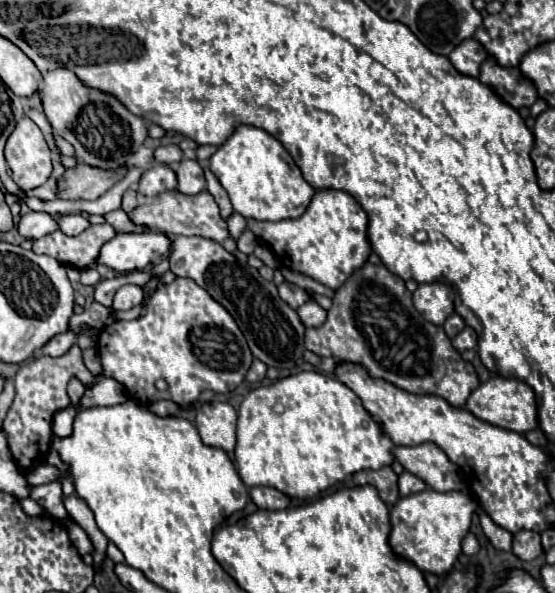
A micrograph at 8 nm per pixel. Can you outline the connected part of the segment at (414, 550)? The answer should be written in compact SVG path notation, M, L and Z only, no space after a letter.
M426 488L424 492L404 496L394 504L390 512L392 548L398 556L410 560L420 570L444 574L452 568L458 554L462 552L460 544L470 528L474 510L476 502L462 492L436 492Z

